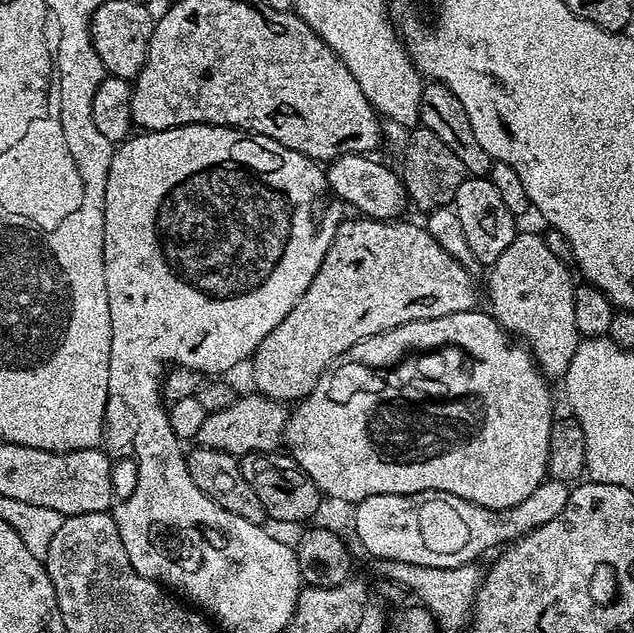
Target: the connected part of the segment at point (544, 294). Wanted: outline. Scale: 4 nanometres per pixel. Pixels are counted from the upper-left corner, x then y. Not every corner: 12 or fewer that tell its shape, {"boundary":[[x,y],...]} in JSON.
{"boundary":[[517,231],[491,264],[490,315],[564,377],[582,339],[565,261]]}

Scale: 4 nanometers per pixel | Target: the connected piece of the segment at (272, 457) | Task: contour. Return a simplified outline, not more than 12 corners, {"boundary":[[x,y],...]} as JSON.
{"boundary":[[291,455],[239,457],[268,520],[300,524],[320,488]]}

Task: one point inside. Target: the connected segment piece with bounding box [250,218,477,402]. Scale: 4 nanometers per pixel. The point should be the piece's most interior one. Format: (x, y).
(378, 274)

